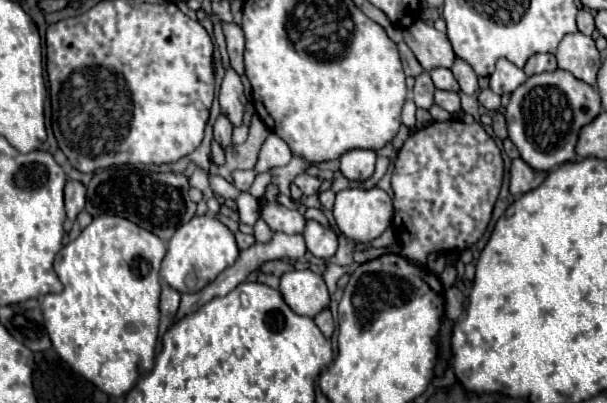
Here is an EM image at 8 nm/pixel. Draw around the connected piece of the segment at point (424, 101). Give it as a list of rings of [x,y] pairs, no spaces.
[[[427,72],[419,74],[419,78],[415,78],[415,88],[413,88],[413,100],[417,104],[417,108],[431,108],[433,106],[433,92],[435,92],[435,86],[433,86],[433,80]]]

